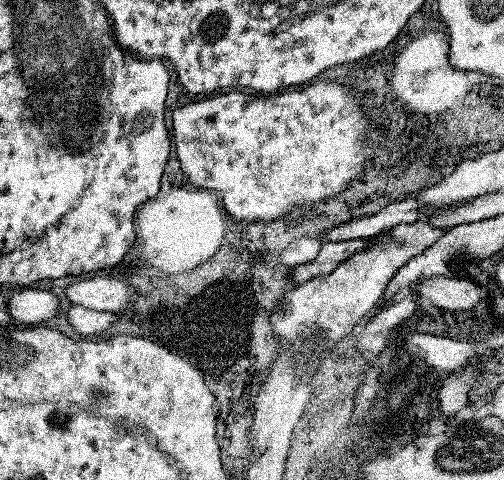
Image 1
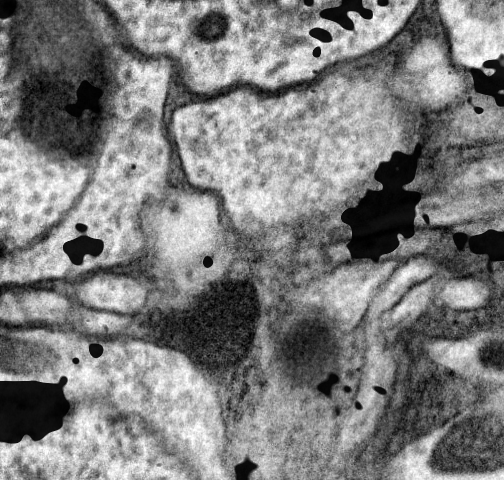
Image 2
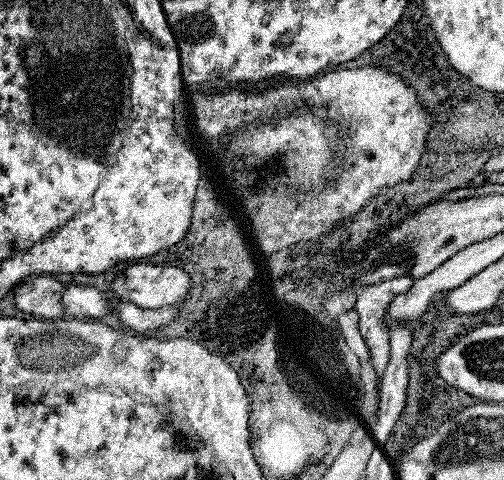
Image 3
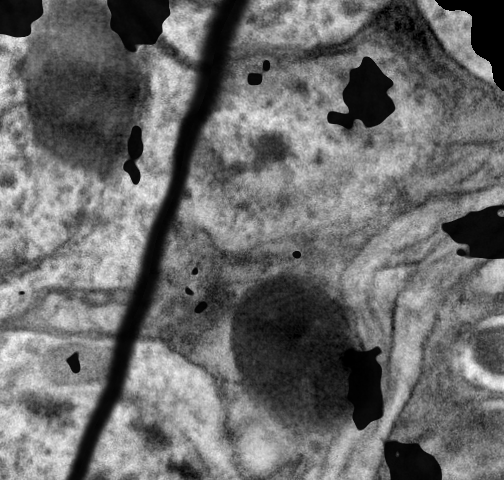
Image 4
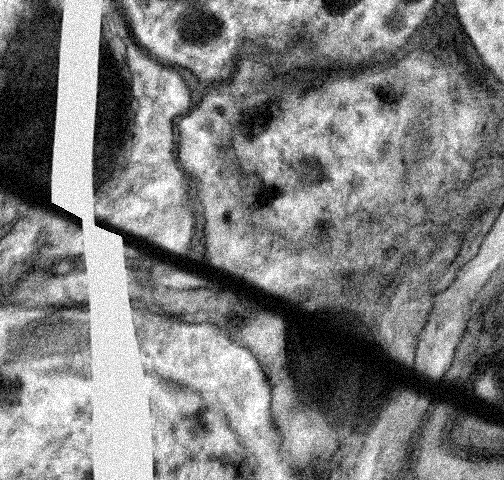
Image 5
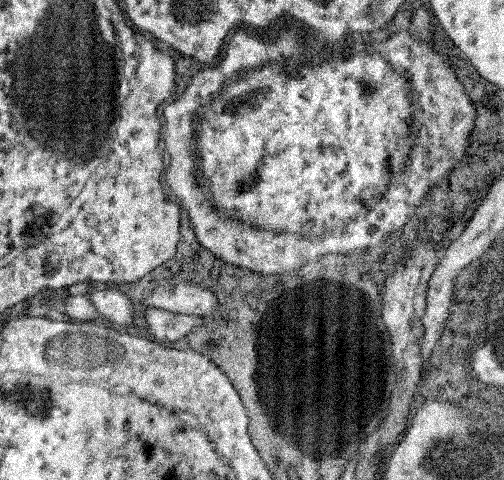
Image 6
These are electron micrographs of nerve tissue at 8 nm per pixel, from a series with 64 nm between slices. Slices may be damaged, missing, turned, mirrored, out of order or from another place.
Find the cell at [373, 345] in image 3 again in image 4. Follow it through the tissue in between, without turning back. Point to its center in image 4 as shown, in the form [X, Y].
[389, 281]

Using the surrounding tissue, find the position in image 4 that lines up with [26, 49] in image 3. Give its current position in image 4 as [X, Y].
[24, 62]

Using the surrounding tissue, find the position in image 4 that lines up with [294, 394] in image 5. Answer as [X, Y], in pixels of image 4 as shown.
[250, 408]

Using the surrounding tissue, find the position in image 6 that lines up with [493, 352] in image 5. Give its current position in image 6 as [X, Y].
[483, 324]

